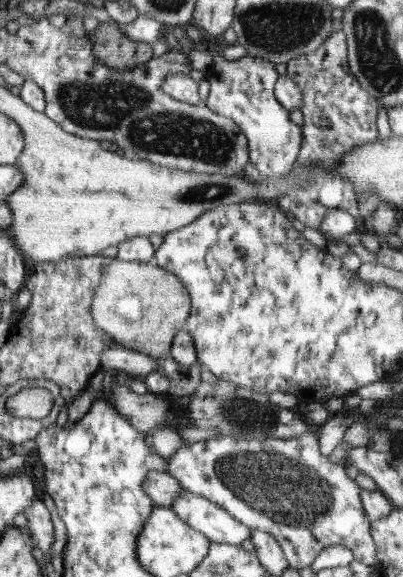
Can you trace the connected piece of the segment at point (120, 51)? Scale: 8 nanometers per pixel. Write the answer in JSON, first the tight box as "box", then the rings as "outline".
{"box":[89,25,152,71],"outline":[[[102,25],[89,38],[93,55],[101,64],[115,71],[129,71],[152,58],[150,43],[131,41],[117,25]]]}

